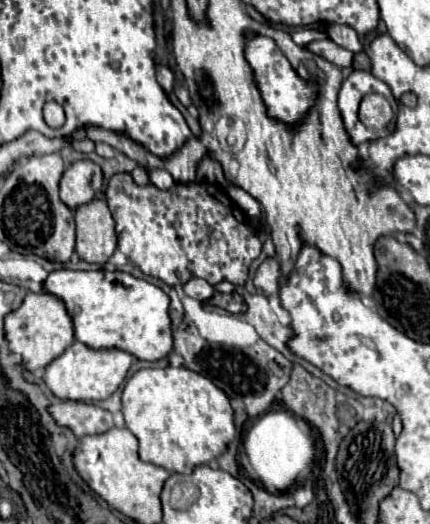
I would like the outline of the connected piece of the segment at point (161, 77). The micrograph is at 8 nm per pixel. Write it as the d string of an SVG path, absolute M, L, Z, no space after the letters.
M163 65L157 67L157 81L159 81L159 85L163 87L165 93L173 91L173 73L167 67L163 67Z

